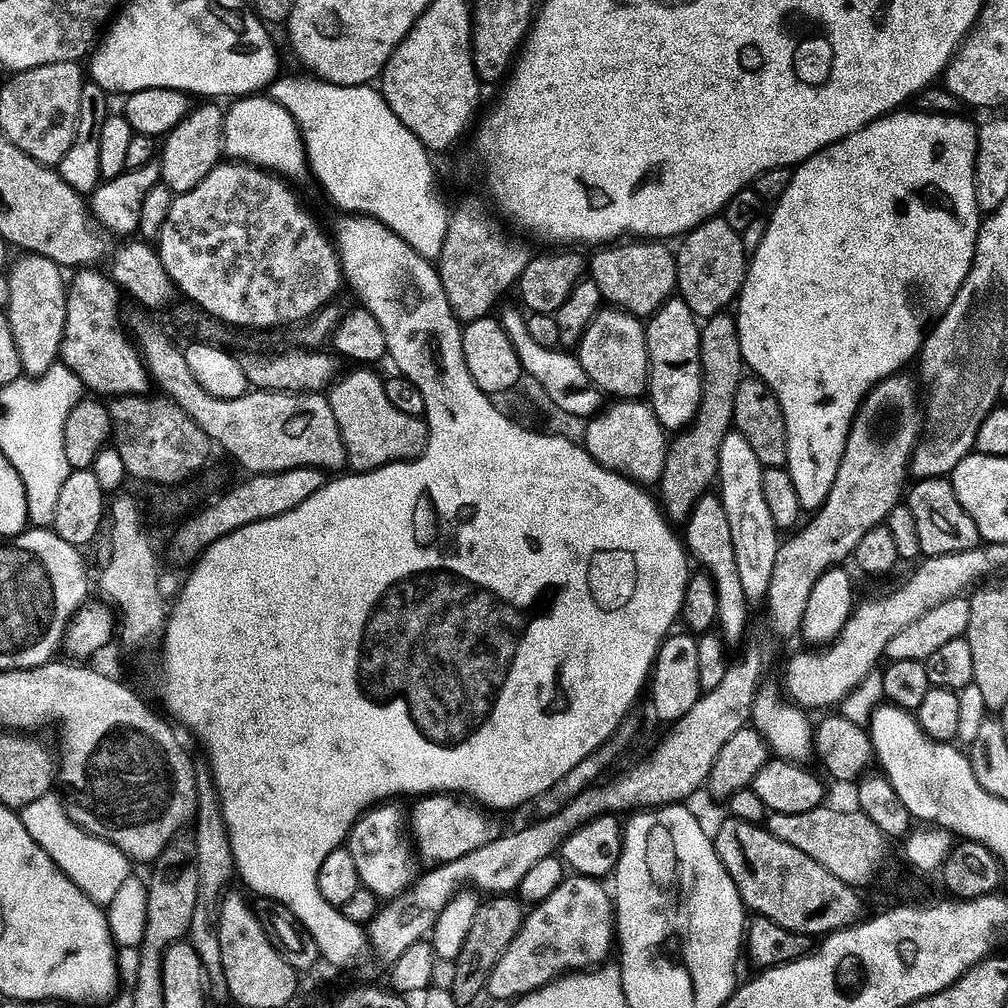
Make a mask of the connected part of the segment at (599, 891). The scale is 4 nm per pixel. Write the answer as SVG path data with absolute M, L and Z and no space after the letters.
M569 875L540 904L527 913L524 925L489 974L487 995L515 1002L553 984L561 976L601 967L617 943L614 900L599 879Z

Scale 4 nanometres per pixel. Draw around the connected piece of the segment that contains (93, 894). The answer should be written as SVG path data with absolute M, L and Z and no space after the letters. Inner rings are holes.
M49 794L31 802L25 808L19 809L18 815L30 838L38 842L40 849L72 879L74 886L78 886L78 890L85 892L94 903L101 906L112 904L114 894L118 894L118 890L122 890L124 883L133 875L133 865L128 857L122 854L122 850L118 850L110 842L99 840L89 832L83 832L68 816L68 809L64 807L63 799L59 795Z

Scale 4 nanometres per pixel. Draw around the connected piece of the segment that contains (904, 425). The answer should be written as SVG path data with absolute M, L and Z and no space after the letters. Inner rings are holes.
M897 374L886 378L876 385L860 404L859 410L852 423L852 429L846 442L846 454L842 458L842 466L838 470L838 478L826 498L824 507L815 513L813 520L806 528L801 527L792 538L787 538L781 543L776 556L774 572L766 607L771 620L774 622L775 632L784 638L796 638L800 633L810 595L818 580L836 565L848 561L855 555L858 542L874 528L879 528L885 523L896 505L901 503L906 492L904 479L909 479L912 467L912 456L916 447L922 440L920 434L922 426L922 408L920 412L920 396L916 393L916 384L908 374Z

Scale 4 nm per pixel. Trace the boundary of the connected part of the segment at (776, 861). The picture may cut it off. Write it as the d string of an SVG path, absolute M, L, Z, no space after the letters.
M730 818L721 826L718 834L715 833L714 841L724 869L728 872L729 879L735 883L745 907L749 911L756 911L763 919L774 921L776 925L792 933L798 933L799 936L820 938L844 928L855 927L865 917L864 902L857 889L836 878L832 872L802 850L776 838L765 827Z

